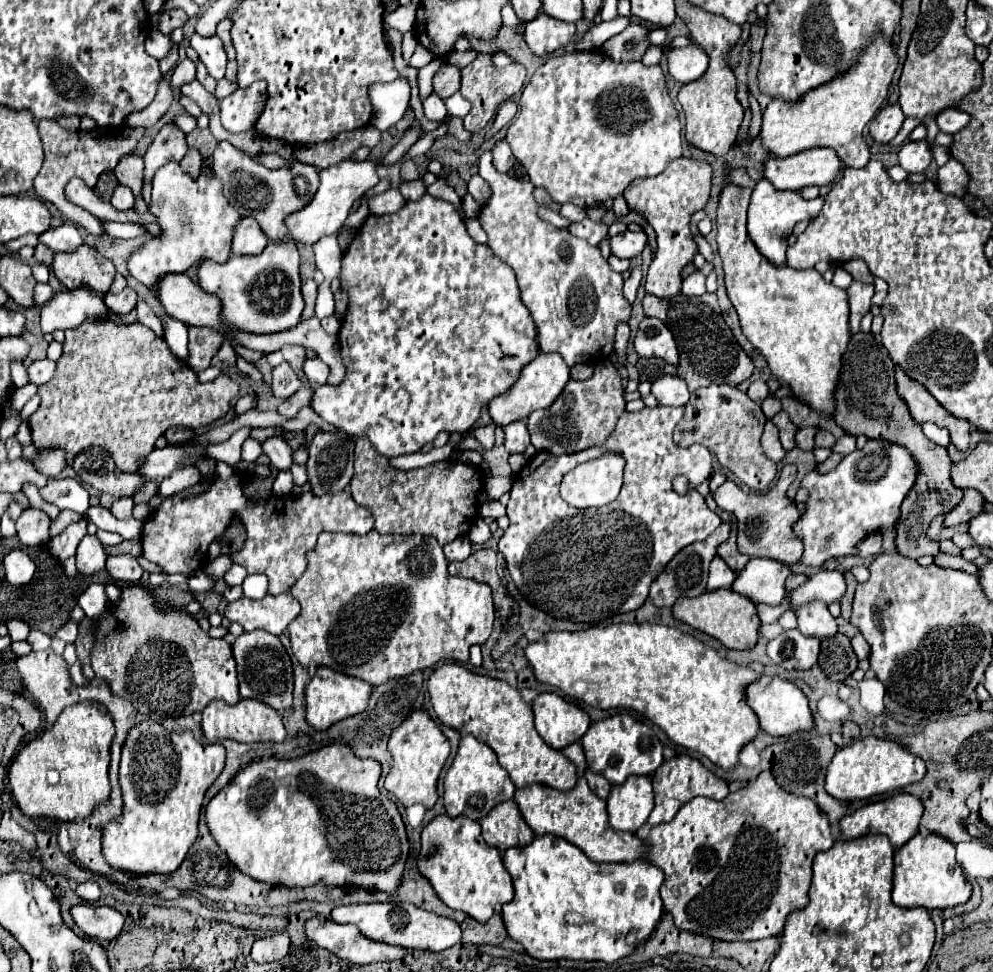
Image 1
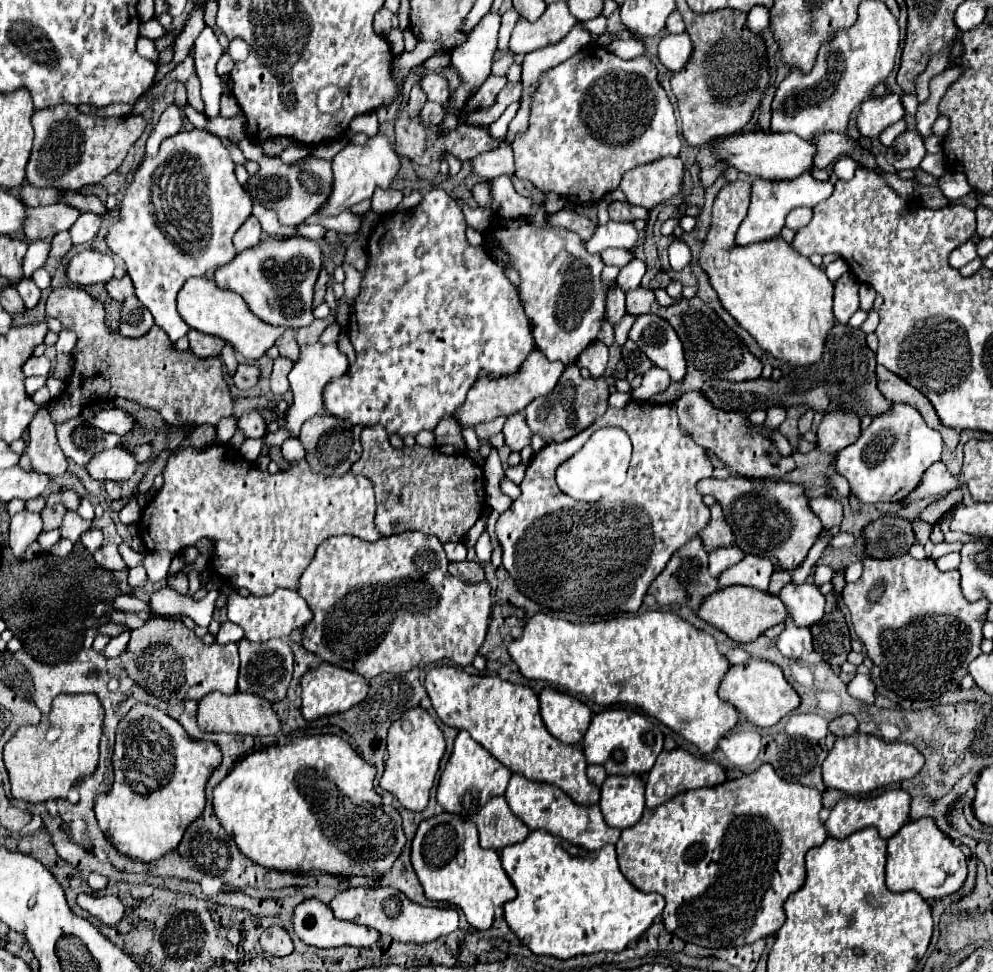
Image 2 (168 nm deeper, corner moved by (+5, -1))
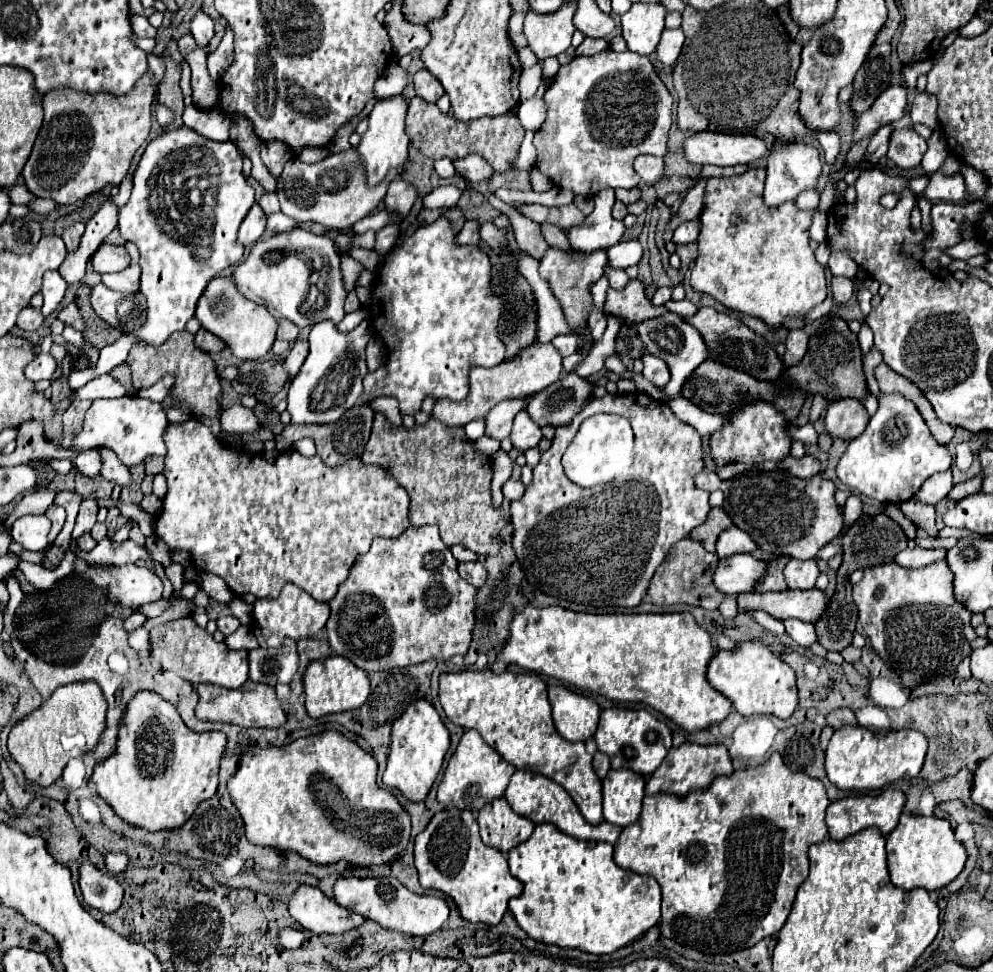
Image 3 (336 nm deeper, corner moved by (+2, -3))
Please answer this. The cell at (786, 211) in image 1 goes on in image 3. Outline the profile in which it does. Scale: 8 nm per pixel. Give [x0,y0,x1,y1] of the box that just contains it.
[765,138,821,206]

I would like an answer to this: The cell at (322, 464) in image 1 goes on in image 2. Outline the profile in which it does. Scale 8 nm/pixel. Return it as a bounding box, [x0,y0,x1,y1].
[298,414,362,476]

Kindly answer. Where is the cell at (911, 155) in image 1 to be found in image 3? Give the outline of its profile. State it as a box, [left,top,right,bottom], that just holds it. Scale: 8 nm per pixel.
[887,128,927,168]

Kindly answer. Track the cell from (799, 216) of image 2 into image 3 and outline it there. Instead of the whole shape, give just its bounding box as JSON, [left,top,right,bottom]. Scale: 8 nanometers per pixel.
[797,190,821,210]

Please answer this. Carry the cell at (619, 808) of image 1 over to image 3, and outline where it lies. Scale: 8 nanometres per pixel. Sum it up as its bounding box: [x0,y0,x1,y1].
[603,770,645,826]

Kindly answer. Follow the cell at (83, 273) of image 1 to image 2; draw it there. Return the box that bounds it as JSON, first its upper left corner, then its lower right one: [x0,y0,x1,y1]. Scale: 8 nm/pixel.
[66,250,114,288]

